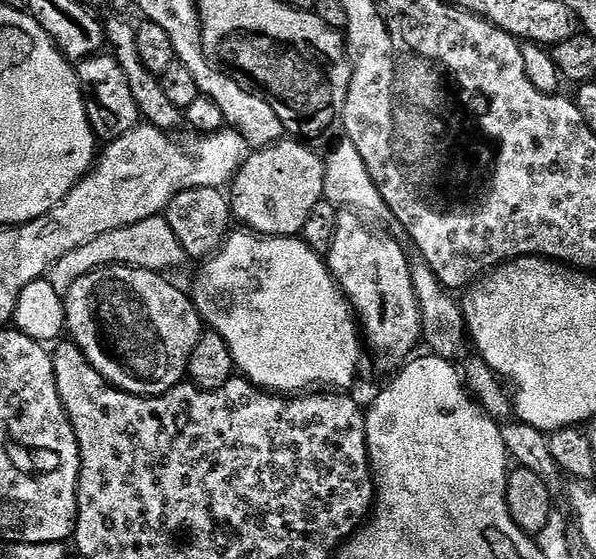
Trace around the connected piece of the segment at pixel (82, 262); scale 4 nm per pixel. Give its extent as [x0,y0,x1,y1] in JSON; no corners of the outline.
[48,217,187,296]

